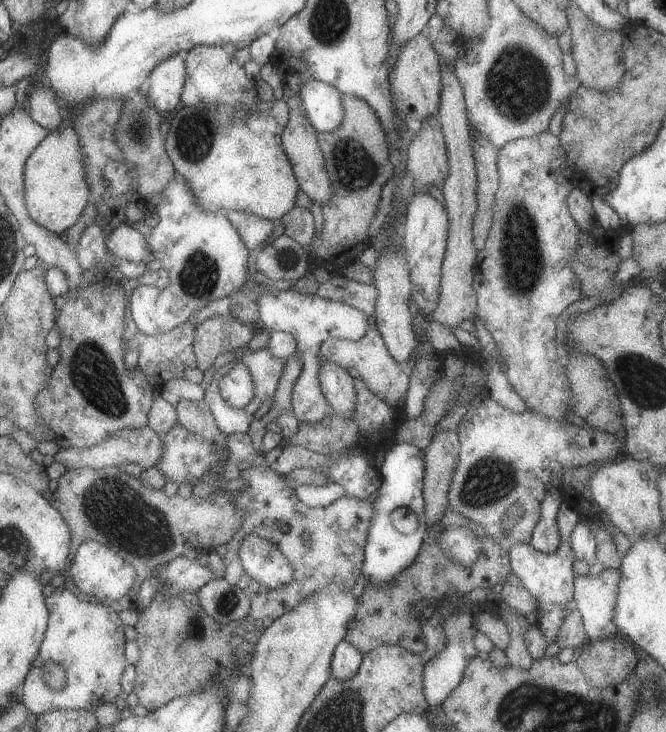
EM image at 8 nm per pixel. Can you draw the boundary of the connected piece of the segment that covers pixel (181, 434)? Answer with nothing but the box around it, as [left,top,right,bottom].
[155,422,223,492]

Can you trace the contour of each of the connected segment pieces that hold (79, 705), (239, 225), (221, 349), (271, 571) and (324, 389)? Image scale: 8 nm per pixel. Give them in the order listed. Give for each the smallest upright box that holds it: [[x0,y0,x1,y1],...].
[[18,588,127,716],[224,210,275,253],[193,315,254,371],[238,535,292,589],[318,361,355,418]]

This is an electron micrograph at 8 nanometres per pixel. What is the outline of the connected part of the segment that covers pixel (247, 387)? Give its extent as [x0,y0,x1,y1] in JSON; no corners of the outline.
[220,363,254,408]

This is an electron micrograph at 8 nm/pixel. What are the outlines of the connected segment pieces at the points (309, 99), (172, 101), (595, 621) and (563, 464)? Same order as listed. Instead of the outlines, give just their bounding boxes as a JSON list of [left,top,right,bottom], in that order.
[[298,79,341,133],[144,54,186,112],[572,569,620,642],[448,388,622,551]]

